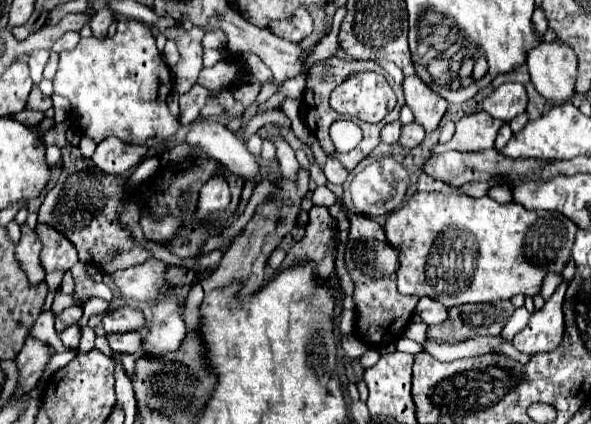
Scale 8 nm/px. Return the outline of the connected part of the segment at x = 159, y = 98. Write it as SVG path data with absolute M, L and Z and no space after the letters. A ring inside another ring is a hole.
M125 18L125 20L119 20L119 30L115 32L113 38L103 38L103 40L99 40L99 38L95 38L95 36L91 36L91 38L81 38L81 42L79 42L73 50L61 52L59 56L61 56L61 58L59 58L59 70L57 70L55 78L53 78L53 88L55 88L55 94L61 94L61 96L65 96L65 98L71 102L71 114L77 118L77 124L79 124L83 136L91 138L91 140L97 142L97 144L99 144L101 140L109 138L109 136L117 136L119 140L123 140L123 142L127 142L127 144L147 144L147 148L165 150L165 148L167 148L167 140L169 140L173 134L179 132L179 118L173 116L171 110L169 110L169 106L167 106L167 96L169 96L169 92L171 92L171 70L169 70L169 66L163 62L163 58L161 58L161 54L159 54L159 50L157 50L157 46L155 46L155 36L153 36L153 32L151 32L151 28L149 28L147 24L143 24L143 22L139 22L139 20L127 20L127 18Z

